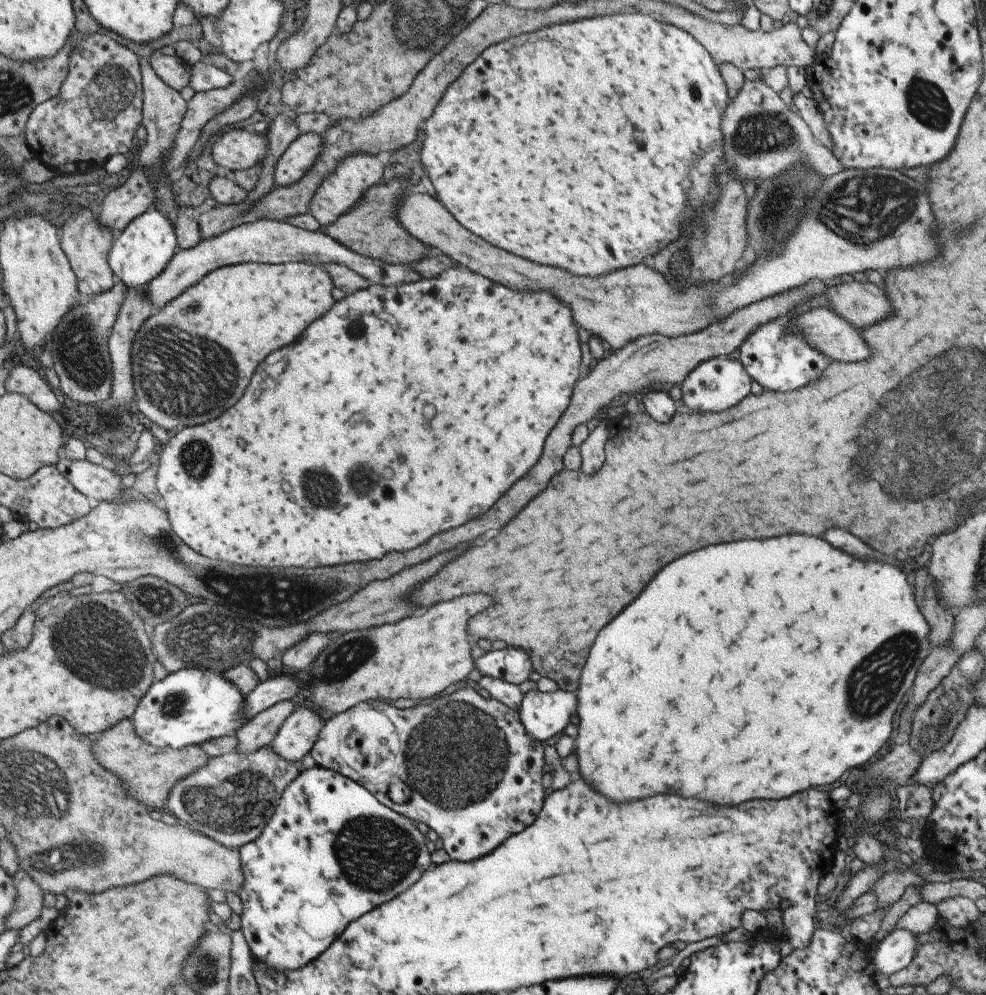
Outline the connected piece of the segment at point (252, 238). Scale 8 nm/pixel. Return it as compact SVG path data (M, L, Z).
M258 219L253 223L236 224L218 236L201 240L192 248L178 250L164 272L145 286L144 294L152 302L155 311L162 310L168 302L172 302L187 288L198 284L205 275L217 268L242 263L277 265L300 261L310 264L344 265L356 274L360 274L372 285L396 286L396 284L410 284L410 282L422 280L422 276L416 270L412 270L408 264L390 264L384 260L376 260L372 256L362 256L360 252L346 248L344 244L333 240L321 230L310 231L276 219Z

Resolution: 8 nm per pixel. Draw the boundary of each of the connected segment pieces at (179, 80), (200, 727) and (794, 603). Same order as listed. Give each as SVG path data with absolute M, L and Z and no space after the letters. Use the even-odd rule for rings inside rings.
M156 52L149 56L148 61L156 74L179 93L190 85L191 67L176 55L166 56Z
M182 668L154 681L136 706L130 722L134 732L156 748L181 749L201 745L208 740L235 734L248 722L248 716L244 716L244 697L222 672L208 668Z
M804 534L718 544L674 560L664 566L644 592L598 634L590 650L590 658L584 665L575 693L579 725L574 748L578 772L574 776L616 802L646 798L656 792L676 792L686 798L696 796L716 804L740 804L752 798L784 798L806 788L834 784L846 770L866 765L888 742L894 714L906 692L914 686L920 664L933 648L928 642L928 622L920 612L920 605L916 604L914 587L908 580L906 574L892 564L872 558L854 558L822 538Z

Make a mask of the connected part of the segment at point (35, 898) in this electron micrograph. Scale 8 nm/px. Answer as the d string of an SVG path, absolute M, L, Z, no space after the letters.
M21 868L14 876L14 885L18 892L18 902L14 912L7 918L6 930L21 930L36 918L44 906L44 890Z

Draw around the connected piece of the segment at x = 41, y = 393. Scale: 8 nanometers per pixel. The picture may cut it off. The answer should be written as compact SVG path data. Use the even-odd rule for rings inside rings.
M12 365L8 370L8 376L5 381L5 389L8 393L18 393L26 396L32 404L36 404L42 412L48 412L59 417L60 404L58 398L50 387L48 380L40 374L25 365Z

